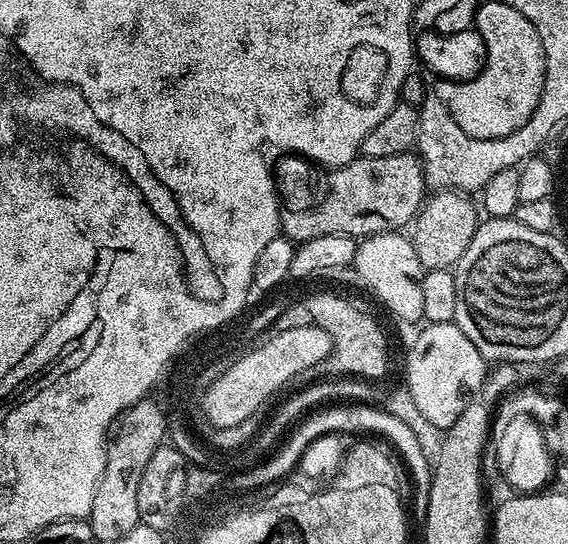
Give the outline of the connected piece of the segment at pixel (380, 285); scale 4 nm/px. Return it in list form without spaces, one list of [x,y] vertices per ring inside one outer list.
[[[383,232],[363,237],[356,250],[354,269],[360,280],[400,320],[424,320],[422,310],[422,278],[425,269],[414,254],[414,246],[407,235]]]

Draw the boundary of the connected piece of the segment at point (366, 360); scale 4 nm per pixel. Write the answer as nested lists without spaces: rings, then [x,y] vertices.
[[[320,292],[307,297],[306,303],[313,315],[313,324],[326,330],[332,338],[332,353],[324,360],[323,375],[328,378],[357,377],[379,381],[388,372],[388,340],[380,324],[368,312],[351,304],[344,296],[332,292]]]

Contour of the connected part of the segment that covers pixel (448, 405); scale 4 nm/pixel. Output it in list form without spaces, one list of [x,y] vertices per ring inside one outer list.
[[[454,322],[424,326],[406,355],[411,359],[410,365],[402,368],[402,372],[408,375],[406,387],[424,418],[443,430],[458,422],[458,414],[481,395],[490,371],[478,346],[474,346]]]

